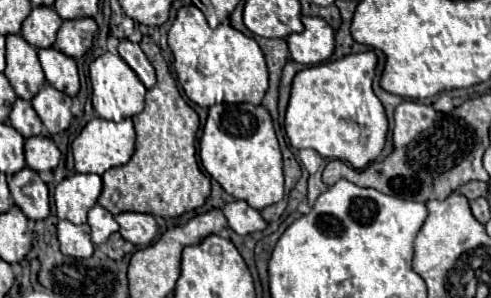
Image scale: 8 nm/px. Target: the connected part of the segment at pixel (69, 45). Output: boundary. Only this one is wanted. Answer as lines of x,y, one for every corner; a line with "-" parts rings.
89,17
87,19
75,19
75,21
63,21
63,25
57,33
55,47
61,53
77,59
91,49
95,31
97,31
97,23

